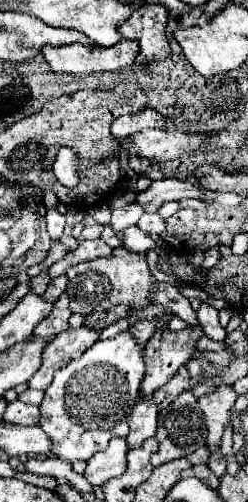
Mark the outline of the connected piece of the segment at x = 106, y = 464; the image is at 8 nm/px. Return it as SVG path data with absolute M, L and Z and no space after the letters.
M113 437L107 449L97 451L87 461L87 469L83 475L91 485L103 485L113 477L123 475L123 469L127 469L127 453L129 453L127 441L123 437Z

